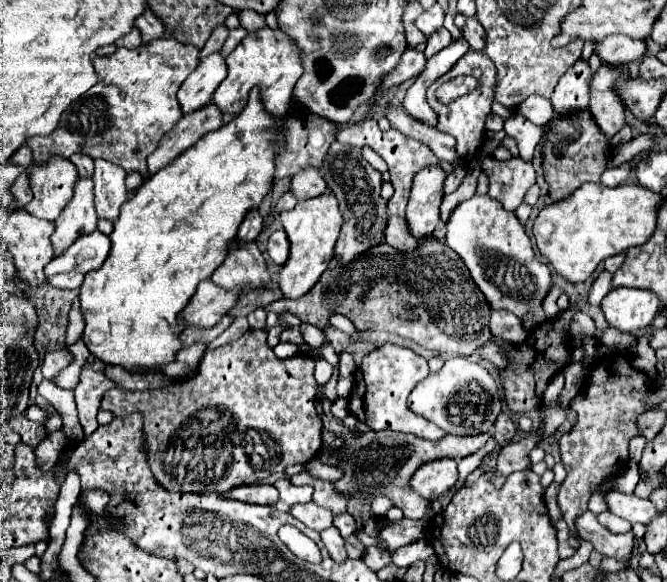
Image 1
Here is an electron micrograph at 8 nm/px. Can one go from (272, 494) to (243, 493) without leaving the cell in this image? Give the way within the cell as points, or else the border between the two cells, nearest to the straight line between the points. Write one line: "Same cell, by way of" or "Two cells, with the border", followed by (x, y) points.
Same cell, by way of (257, 496)

